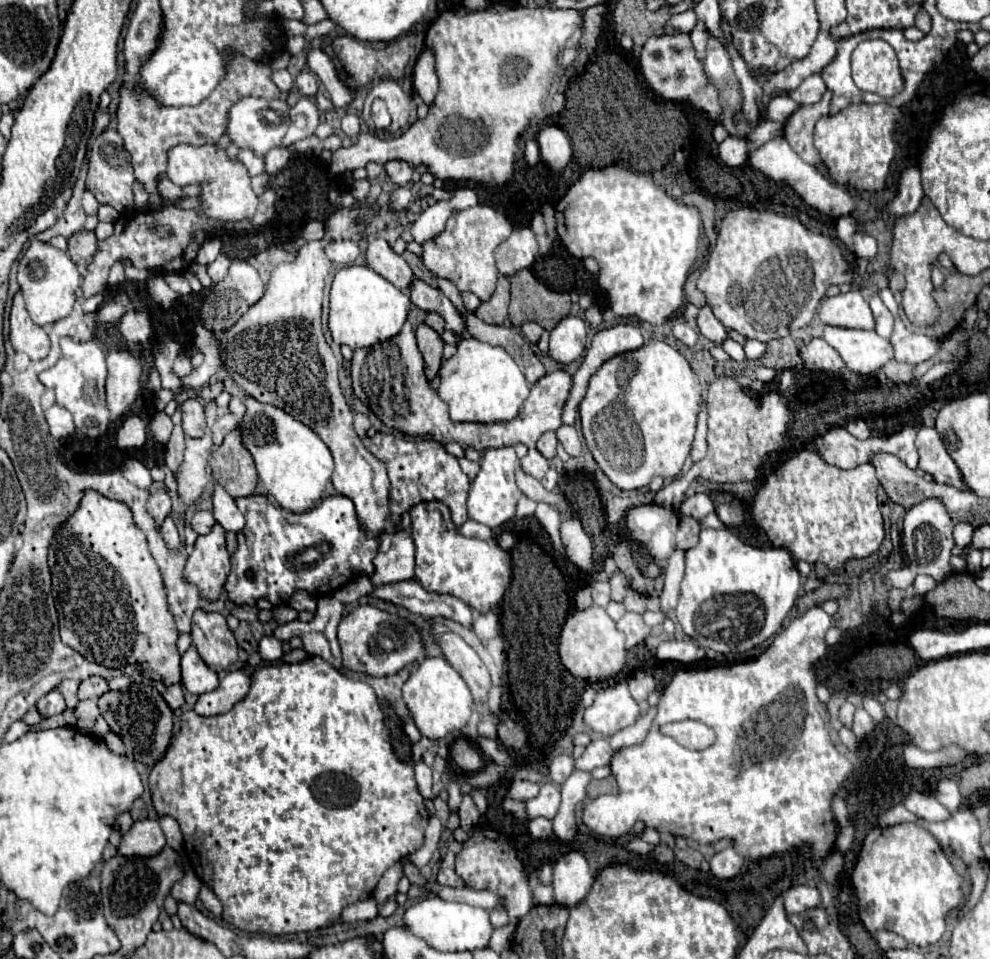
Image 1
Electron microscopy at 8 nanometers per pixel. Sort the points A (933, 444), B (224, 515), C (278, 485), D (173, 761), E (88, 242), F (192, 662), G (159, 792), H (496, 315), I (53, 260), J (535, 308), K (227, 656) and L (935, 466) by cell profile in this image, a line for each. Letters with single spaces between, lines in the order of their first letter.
A L
B
C
D G
E
F
H
I
J
K

